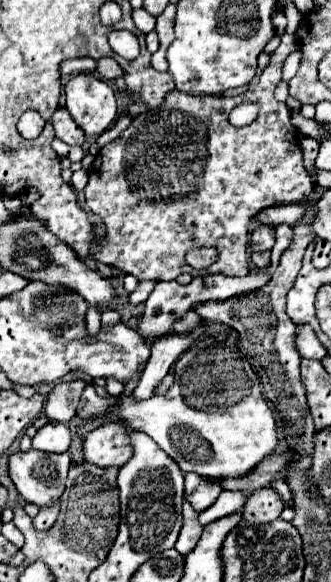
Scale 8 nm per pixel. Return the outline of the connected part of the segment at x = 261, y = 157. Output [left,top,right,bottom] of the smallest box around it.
[85,34,313,280]

